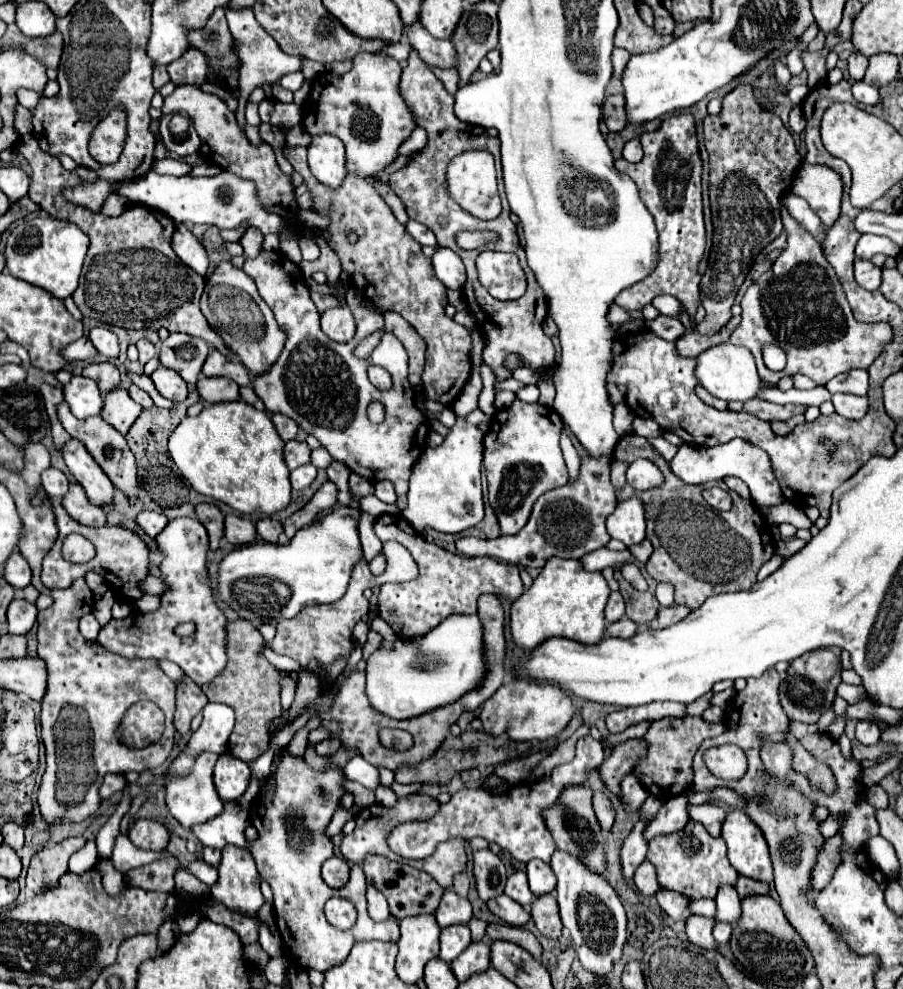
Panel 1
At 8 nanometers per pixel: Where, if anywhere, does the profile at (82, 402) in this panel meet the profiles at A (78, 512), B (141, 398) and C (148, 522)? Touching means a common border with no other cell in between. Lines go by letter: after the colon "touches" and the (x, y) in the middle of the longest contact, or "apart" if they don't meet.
A: apart
B: apart
C: apart

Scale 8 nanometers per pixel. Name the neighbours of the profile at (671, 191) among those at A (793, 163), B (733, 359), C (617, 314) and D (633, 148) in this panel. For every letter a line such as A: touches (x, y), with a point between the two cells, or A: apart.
A: touches (699, 287)
B: apart
C: touches (623, 309)
D: touches (642, 156)

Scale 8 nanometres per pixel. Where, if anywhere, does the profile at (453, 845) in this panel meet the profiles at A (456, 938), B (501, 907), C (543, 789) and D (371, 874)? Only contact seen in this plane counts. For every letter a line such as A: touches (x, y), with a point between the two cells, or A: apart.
A: apart
B: apart
C: touches (436, 846)
D: touches (424, 871)

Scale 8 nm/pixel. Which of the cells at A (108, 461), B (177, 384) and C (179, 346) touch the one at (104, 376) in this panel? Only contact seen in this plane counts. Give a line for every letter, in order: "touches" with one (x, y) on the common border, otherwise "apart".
A: apart
B: apart
C: apart

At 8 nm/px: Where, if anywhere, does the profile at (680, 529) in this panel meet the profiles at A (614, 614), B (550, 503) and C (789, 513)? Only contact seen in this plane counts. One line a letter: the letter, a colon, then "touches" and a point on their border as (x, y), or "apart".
A: apart
B: touches (610, 480)
C: touches (764, 518)

